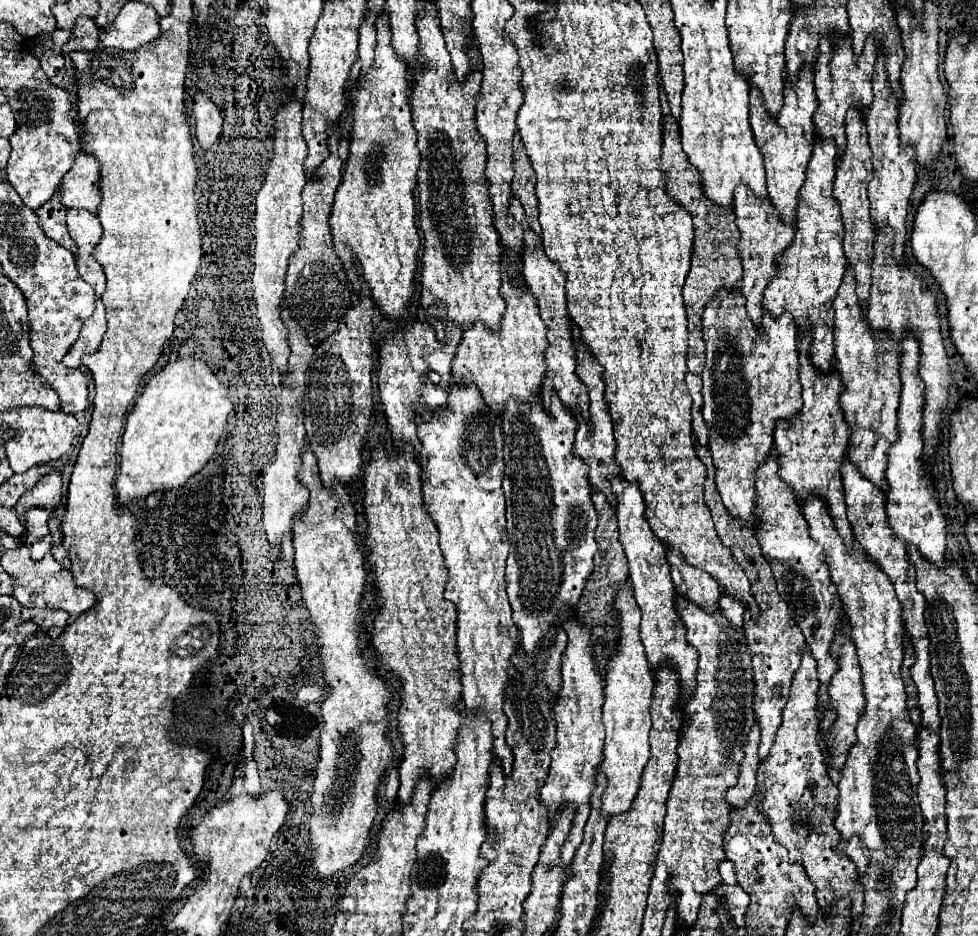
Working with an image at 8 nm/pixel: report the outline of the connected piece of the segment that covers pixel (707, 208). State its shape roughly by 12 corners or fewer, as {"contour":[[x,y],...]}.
{"contour":[[664,118],[664,190],[690,212],[688,372],[706,364],[702,312],[742,278],[732,208],[708,202],[676,120]]}

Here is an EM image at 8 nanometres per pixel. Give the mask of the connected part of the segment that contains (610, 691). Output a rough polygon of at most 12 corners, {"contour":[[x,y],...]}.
{"contour":[[630,582],[604,688],[608,786],[600,814],[624,814],[650,758],[654,678]]}

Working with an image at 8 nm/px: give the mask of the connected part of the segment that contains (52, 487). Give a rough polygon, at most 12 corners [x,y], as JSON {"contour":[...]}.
{"contour":[[62,474],[44,476],[18,502],[22,524],[30,506],[58,506]]}

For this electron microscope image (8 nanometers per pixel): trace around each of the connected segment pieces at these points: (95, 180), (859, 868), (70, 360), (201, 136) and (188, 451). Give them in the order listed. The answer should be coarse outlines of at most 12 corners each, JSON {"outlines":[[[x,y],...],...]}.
{"outlines":[[[78,154],[62,178],[66,208],[100,206],[100,162]],[[840,838],[838,848],[856,864],[868,870],[870,852],[860,838]],[[104,304],[84,322],[64,366],[78,368],[82,354],[94,354],[106,332]],[[196,94],[194,136],[206,152],[222,134],[222,114],[204,94]],[[194,356],[150,374],[126,418],[118,502],[182,486],[232,402]]]}

